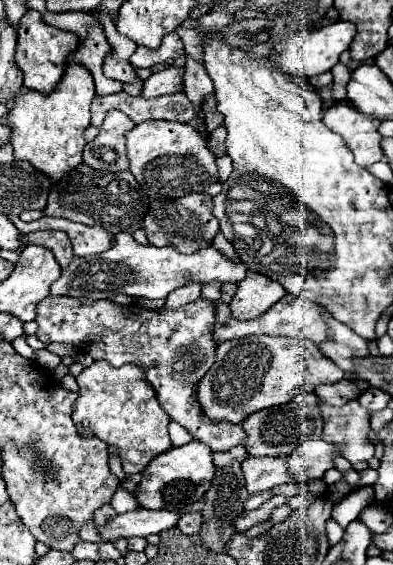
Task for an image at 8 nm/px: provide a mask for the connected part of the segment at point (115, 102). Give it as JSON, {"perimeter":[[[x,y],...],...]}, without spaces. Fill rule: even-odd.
{"perimeter":[[[115,93],[105,97],[95,97],[91,103],[91,125],[101,127],[107,111],[119,109],[129,115],[135,123],[143,123],[147,119],[167,119],[179,123],[191,123],[197,119],[197,111],[185,93],[161,95],[155,99],[131,97],[127,93]]]}

